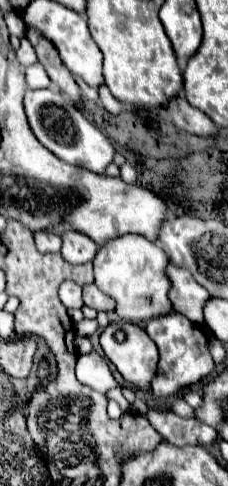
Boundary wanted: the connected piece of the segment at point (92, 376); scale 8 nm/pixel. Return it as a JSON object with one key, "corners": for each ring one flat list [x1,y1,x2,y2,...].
{"corners":[[91,351,87,355,79,355,75,371,77,371,77,379,83,385,89,385,91,389,95,389,99,393,107,393,109,389,119,387,107,361,95,351]]}

